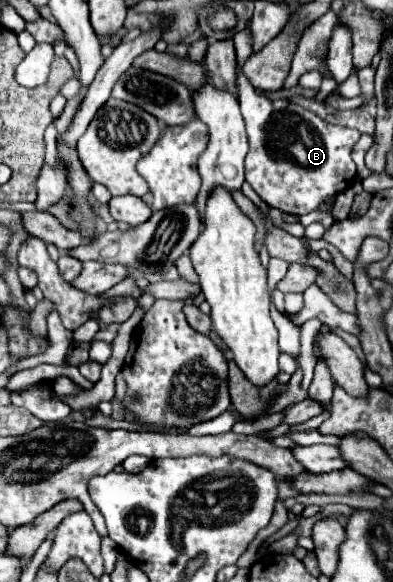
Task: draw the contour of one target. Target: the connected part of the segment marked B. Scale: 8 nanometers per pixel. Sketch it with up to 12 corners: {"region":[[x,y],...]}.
{"region":[[234,34],[248,184],[294,216],[348,190],[360,132],[256,92]]}

